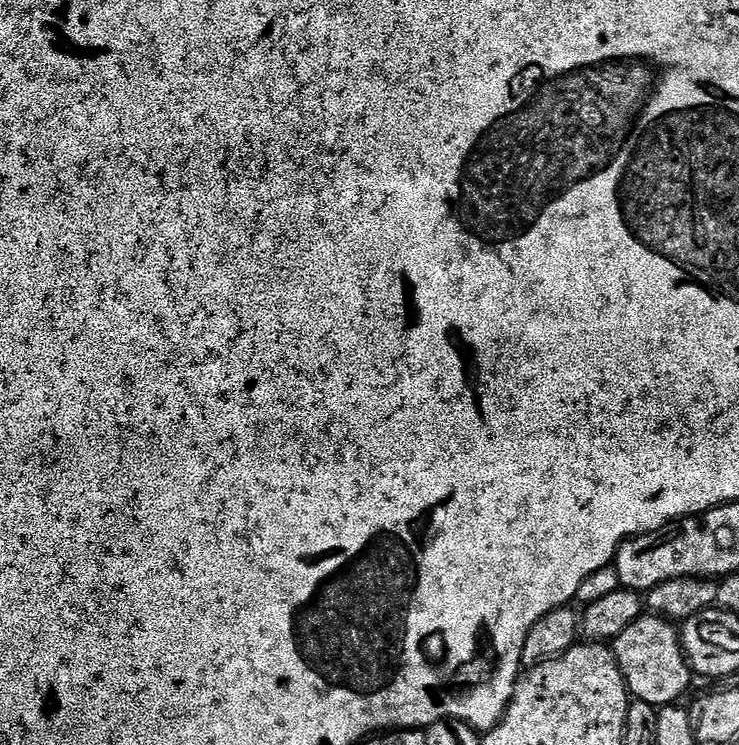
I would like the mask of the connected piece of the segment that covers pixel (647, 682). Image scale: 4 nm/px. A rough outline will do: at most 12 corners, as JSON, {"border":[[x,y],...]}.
{"border":[[641,614],[611,649],[629,693],[677,703],[694,680],[677,625]]}

